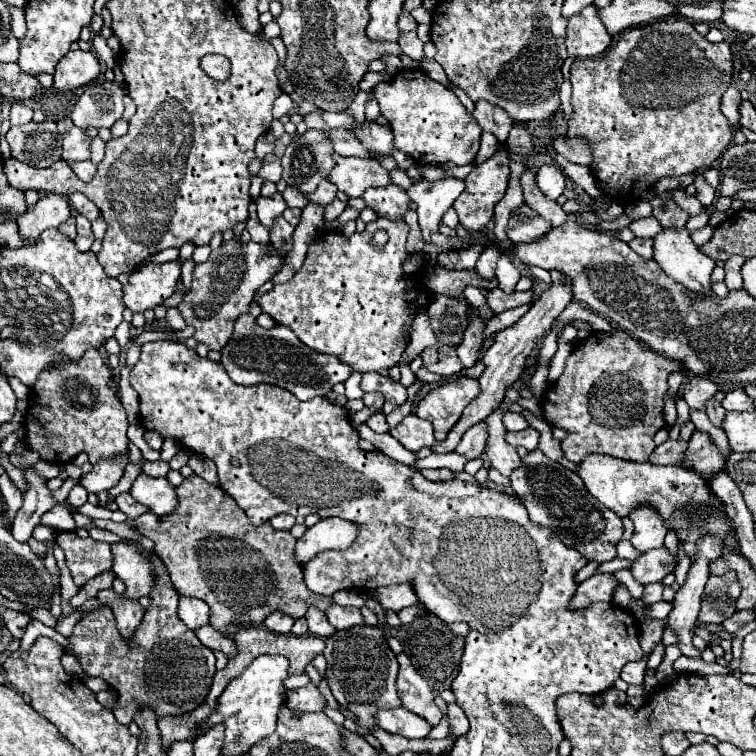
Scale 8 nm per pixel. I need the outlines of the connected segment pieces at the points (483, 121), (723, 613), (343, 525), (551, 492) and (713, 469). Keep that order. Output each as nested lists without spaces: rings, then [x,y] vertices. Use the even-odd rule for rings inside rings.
[[[479,100],[475,102],[475,110],[473,110],[473,116],[477,120],[477,124],[485,130],[485,132],[491,132],[497,136],[497,140],[501,144],[505,144],[507,136],[509,136],[509,130],[513,126],[513,120],[507,116],[507,112],[503,112],[503,108],[491,104],[491,102],[485,102],[485,100]]]
[[[725,572],[723,576],[709,576],[709,582],[705,584],[703,600],[701,600],[701,612],[699,612],[699,622],[703,624],[721,624],[725,618],[733,616],[737,612],[735,600],[739,598],[739,582],[735,580],[735,572]]]
[[[341,518],[319,520],[313,528],[305,532],[305,536],[297,540],[295,562],[299,566],[305,566],[323,550],[349,548],[349,544],[355,540],[355,534],[357,534],[357,526],[347,520]]]
[[[533,450],[521,460],[521,466],[511,472],[509,480],[535,524],[555,530],[567,546],[577,548],[587,560],[609,562],[617,556],[615,546],[623,536],[621,518],[609,508],[601,508],[599,500],[587,492],[583,480],[575,476],[575,472],[549,460],[541,450]]]
[[[695,430],[689,448],[681,460],[681,466],[695,470],[709,484],[711,476],[723,470],[723,454],[717,450],[717,446],[709,440],[705,432]]]

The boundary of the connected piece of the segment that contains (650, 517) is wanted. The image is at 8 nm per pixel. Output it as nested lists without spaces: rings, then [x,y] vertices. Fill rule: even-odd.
[[[647,504],[639,506],[629,514],[629,518],[635,524],[631,544],[639,552],[647,552],[651,548],[661,548],[663,546],[663,538],[665,538],[669,528],[663,524],[663,518],[659,516],[659,512],[655,512],[655,508],[651,508]]]

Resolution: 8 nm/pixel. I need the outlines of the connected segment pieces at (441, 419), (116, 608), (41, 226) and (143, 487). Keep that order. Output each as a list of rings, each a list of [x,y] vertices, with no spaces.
[[[455,378],[433,390],[429,390],[419,406],[417,416],[433,424],[435,438],[441,442],[447,432],[457,424],[465,406],[479,394],[479,382],[475,378]]]
[[[103,590],[97,594],[97,598],[103,604],[111,606],[115,620],[117,620],[119,634],[123,636],[123,640],[131,640],[131,636],[135,634],[135,630],[139,628],[139,624],[143,620],[145,608],[137,600],[127,600],[121,594],[115,594],[113,590]]]
[[[47,194],[37,200],[33,208],[23,212],[19,216],[19,232],[25,238],[25,244],[35,244],[39,240],[39,234],[47,228],[59,228],[61,222],[65,222],[71,214],[69,202],[63,196]]]
[[[141,470],[129,492],[139,504],[145,504],[157,516],[171,514],[177,508],[175,488],[165,477],[152,478]]]

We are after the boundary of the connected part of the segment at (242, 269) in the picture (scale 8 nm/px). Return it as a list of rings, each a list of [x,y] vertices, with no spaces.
[[[233,238],[233,240],[223,242],[217,250],[213,250],[211,256],[209,256],[209,260],[205,264],[197,264],[195,266],[193,288],[183,296],[183,300],[179,304],[179,310],[181,310],[181,315],[185,318],[186,324],[195,329],[195,340],[199,344],[205,344],[209,350],[221,350],[227,344],[227,340],[231,338],[235,320],[241,314],[249,312],[249,304],[253,302],[255,292],[265,282],[269,282],[281,268],[283,268],[283,256],[279,252],[275,252],[275,250],[269,250],[269,246],[257,244],[253,240],[241,242],[239,238]]]

